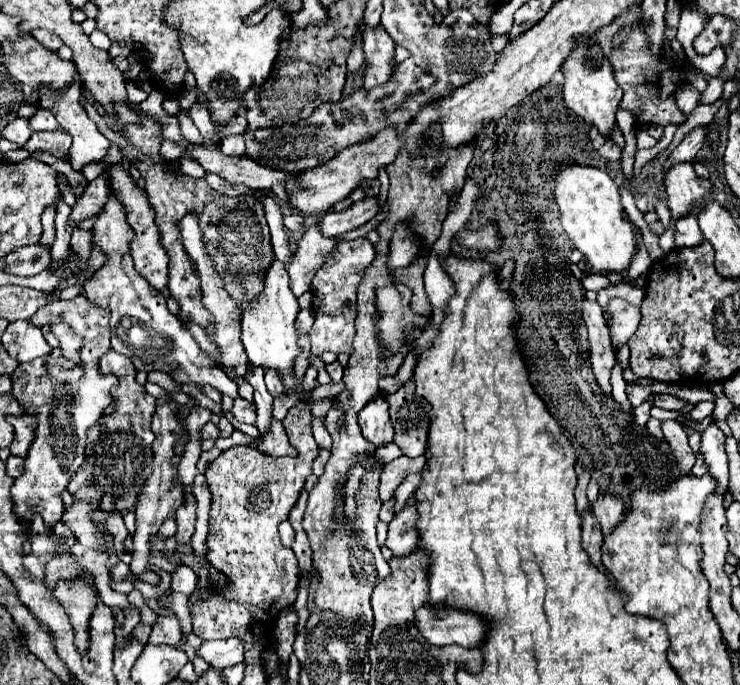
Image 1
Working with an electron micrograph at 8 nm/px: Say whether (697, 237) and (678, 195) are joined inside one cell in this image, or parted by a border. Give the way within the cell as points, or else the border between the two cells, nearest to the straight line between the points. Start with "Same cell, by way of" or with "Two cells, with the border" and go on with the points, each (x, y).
Two cells, with the border (675, 249), (675, 223), (678, 223), (679, 219), (684, 219), (685, 217), (692, 215)

